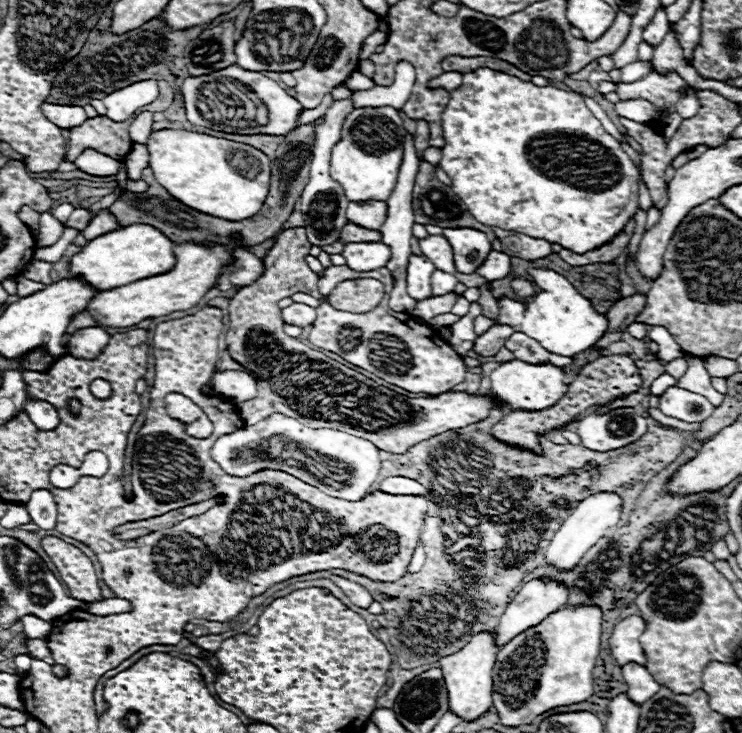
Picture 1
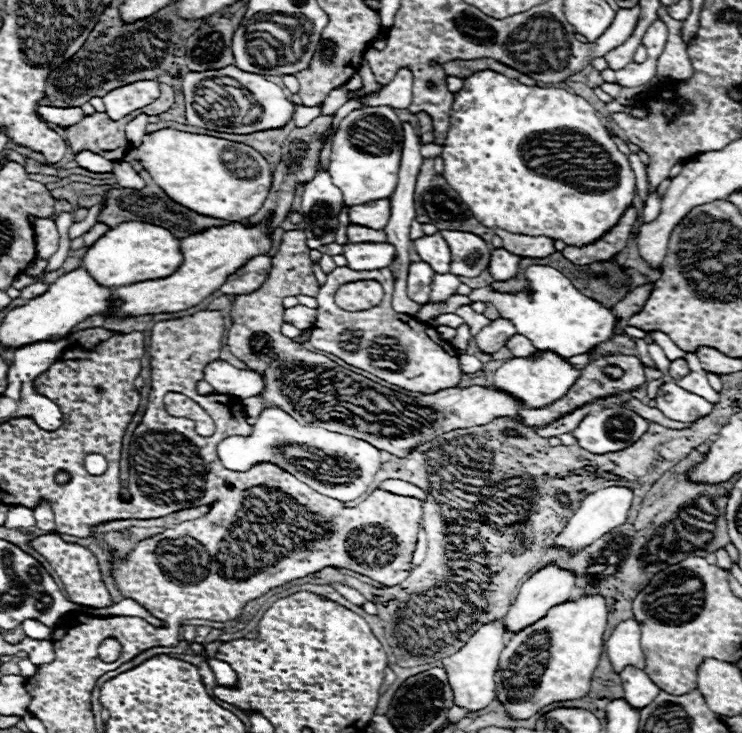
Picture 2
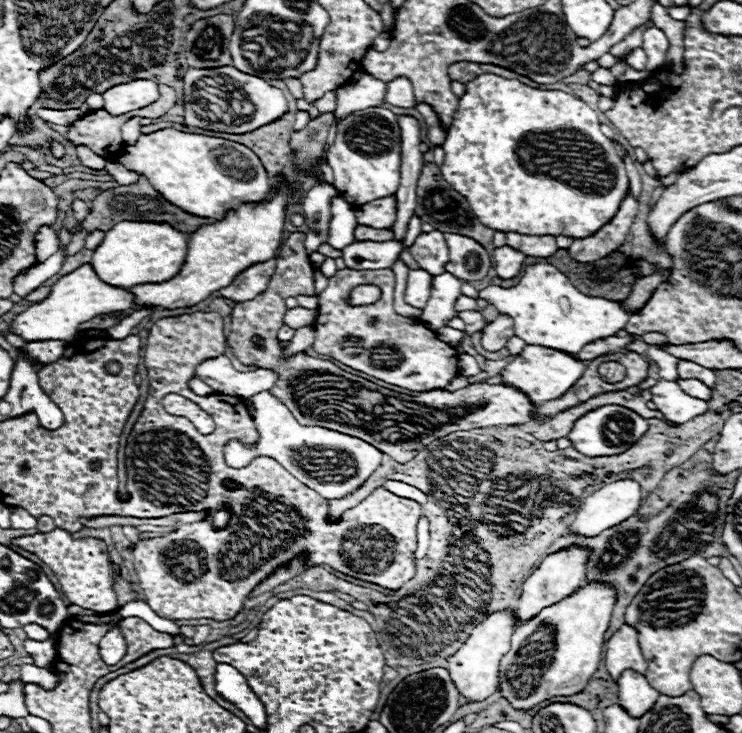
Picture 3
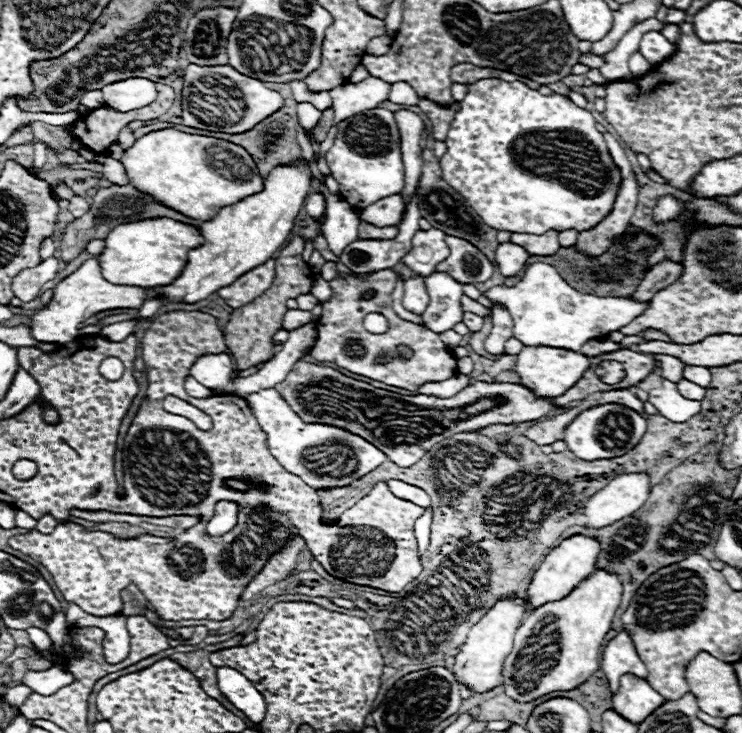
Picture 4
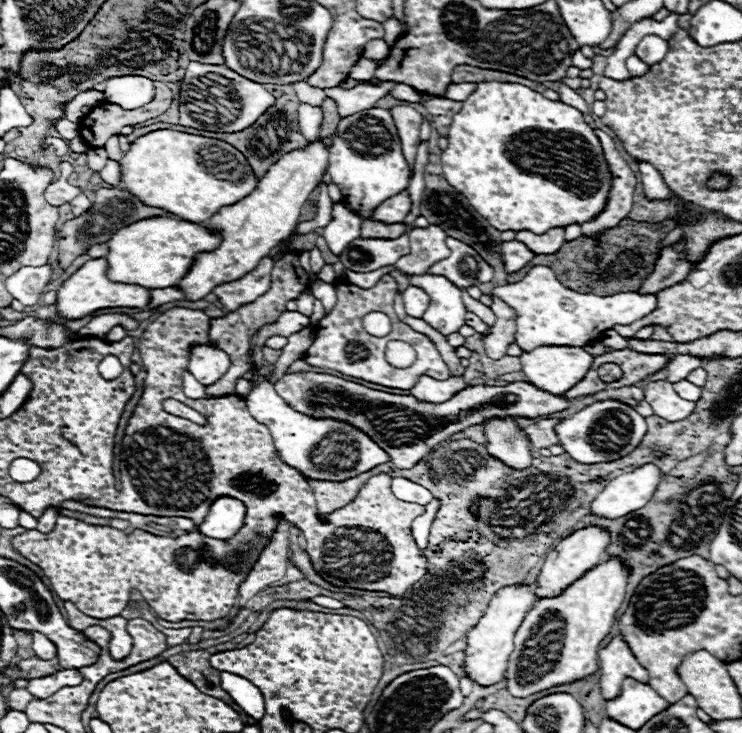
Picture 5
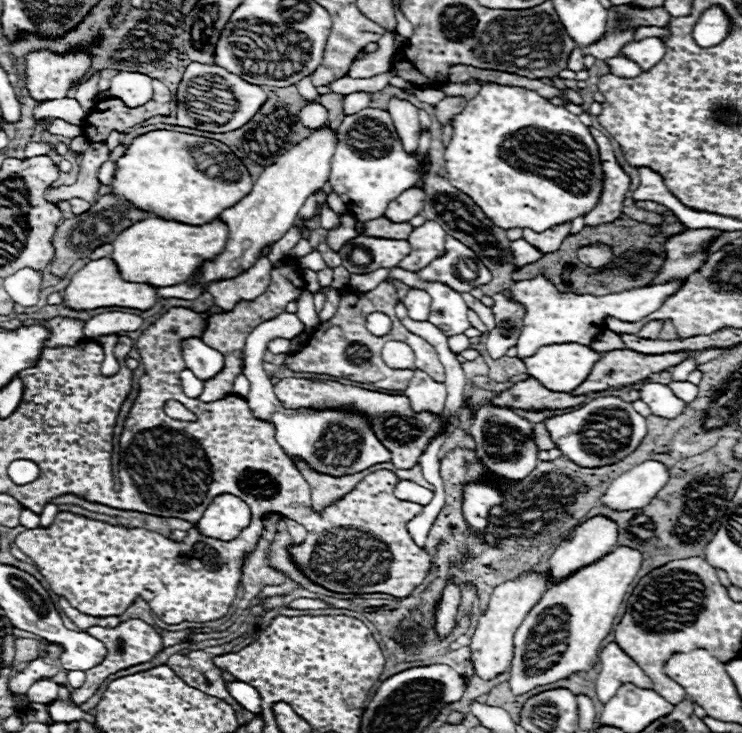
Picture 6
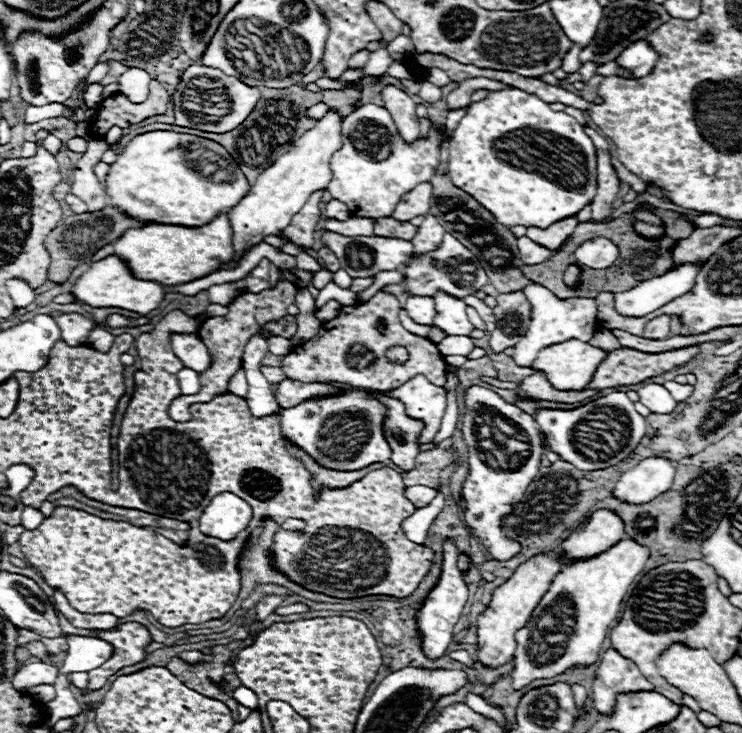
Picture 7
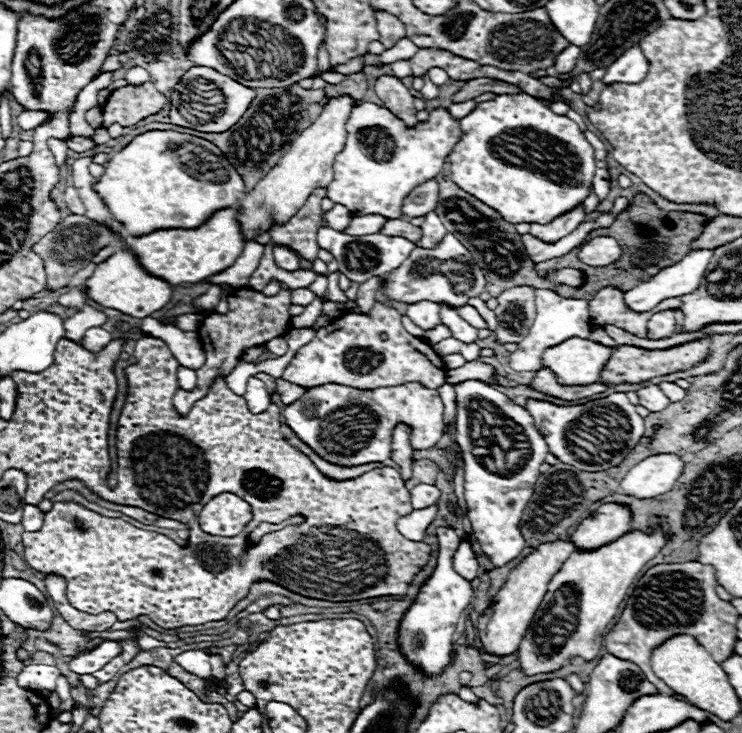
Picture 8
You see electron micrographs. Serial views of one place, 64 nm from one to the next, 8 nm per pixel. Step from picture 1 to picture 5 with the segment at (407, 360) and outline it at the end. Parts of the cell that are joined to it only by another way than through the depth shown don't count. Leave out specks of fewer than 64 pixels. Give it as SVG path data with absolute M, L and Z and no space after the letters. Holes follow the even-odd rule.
M386 274L370 290L362 290L362 288L358 288L358 286L346 282L346 280L338 282L334 286L338 290L338 302L332 308L332 312L326 318L322 318L316 326L314 344L306 350L306 354L302 358L308 366L336 370L336 372L342 372L346 376L356 376L356 378L362 378L366 382L374 382L374 384L388 386L388 388L400 388L400 390L410 390L422 374L430 376L430 378L436 378L436 380L446 380L448 378L448 368L442 362L436 346L424 334L414 332L408 324L400 322L398 316L394 314L392 304L394 304L394 296L398 292L398 286L396 286L396 282L390 274ZM368 312L384 312L392 320L392 332L384 338L370 336L362 326L362 318ZM390 340L402 340L402 342L408 342L410 346L414 346L418 358L410 368L394 368L386 362L384 348Z

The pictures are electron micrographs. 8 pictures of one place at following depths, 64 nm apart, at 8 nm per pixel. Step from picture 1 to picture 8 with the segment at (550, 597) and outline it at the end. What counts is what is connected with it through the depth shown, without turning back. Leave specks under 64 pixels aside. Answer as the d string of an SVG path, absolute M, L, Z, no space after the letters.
M602 504L572 534L572 542L580 550L600 548L612 538L620 538L632 528L632 512L624 504Z

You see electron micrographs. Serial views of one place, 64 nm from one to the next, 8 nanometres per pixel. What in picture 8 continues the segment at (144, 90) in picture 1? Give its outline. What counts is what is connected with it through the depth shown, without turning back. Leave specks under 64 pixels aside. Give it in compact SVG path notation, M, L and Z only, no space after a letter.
M134 66L134 68L130 68L128 72L126 72L126 80L128 80L128 84L142 84L142 82L148 82L150 80L150 74L142 68L142 66Z

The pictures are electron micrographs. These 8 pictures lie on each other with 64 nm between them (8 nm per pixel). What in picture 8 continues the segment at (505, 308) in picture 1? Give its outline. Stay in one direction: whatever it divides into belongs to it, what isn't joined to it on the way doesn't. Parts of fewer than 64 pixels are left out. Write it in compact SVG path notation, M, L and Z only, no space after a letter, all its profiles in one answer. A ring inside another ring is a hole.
M692 250L678 264L660 270L660 274L642 282L624 294L626 304L636 312L646 312L658 302L674 296L684 296L700 286L700 278L712 258L714 250ZM540 288L536 290L536 320L528 332L528 336L518 344L518 350L510 354L510 368L516 372L536 372L542 368L542 354L546 348L552 348L568 338L588 338L592 324L588 314L588 302L580 298L564 298L558 296L554 290Z

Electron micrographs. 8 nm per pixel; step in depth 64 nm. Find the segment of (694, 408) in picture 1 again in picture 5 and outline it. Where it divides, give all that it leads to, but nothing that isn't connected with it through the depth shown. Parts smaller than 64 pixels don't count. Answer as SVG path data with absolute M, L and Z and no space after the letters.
M658 380L658 382L650 382L644 388L644 400L654 408L654 414L672 422L684 420L686 416L690 416L694 412L694 402L682 400L670 382L666 380Z

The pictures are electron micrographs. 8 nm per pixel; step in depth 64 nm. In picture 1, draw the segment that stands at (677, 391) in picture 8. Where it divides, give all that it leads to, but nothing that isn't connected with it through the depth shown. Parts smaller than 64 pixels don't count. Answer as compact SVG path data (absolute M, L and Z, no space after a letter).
M686 356L688 360L688 370L686 374L678 380L678 386L684 388L684 390L690 390L694 394L700 394L704 398L708 398L714 406L722 404L724 400L724 394L720 394L712 388L710 384L710 374L706 372L706 368L702 366L702 360L696 358L696 356Z

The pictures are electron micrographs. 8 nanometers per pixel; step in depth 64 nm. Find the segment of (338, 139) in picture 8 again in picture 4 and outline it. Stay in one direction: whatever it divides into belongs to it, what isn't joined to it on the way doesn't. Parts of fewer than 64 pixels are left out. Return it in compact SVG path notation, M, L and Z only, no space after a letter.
M308 160L276 166L276 170L264 178L264 190L260 194L226 206L220 214L216 214L216 218L206 220L200 226L206 244L188 254L186 268L172 284L154 288L152 292L162 294L168 302L194 304L208 298L218 288L232 284L240 274L264 264L290 236L294 220L310 192L310 182L312 170Z

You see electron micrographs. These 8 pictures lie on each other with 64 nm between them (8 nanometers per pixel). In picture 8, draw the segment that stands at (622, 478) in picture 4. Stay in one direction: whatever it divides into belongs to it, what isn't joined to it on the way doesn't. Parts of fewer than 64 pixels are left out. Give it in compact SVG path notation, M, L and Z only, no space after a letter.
M656 454L638 462L620 482L626 496L656 498L672 490L680 478L684 460L676 454Z

